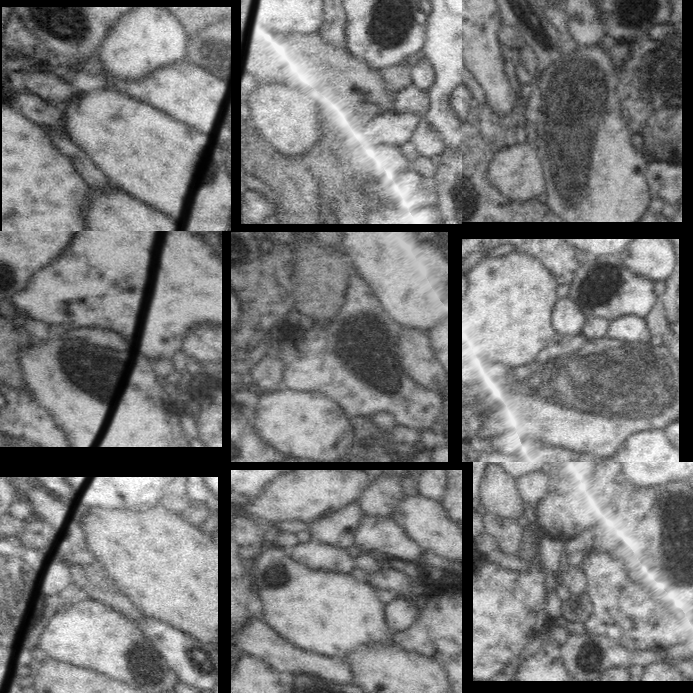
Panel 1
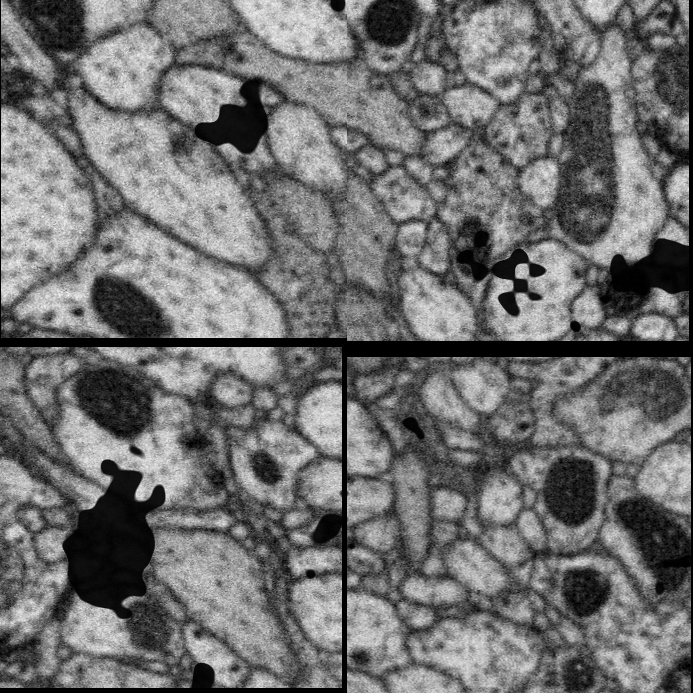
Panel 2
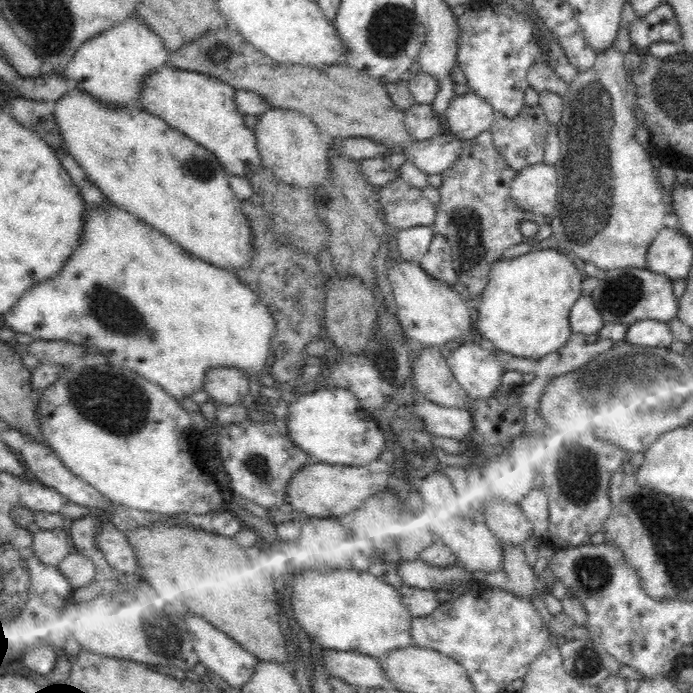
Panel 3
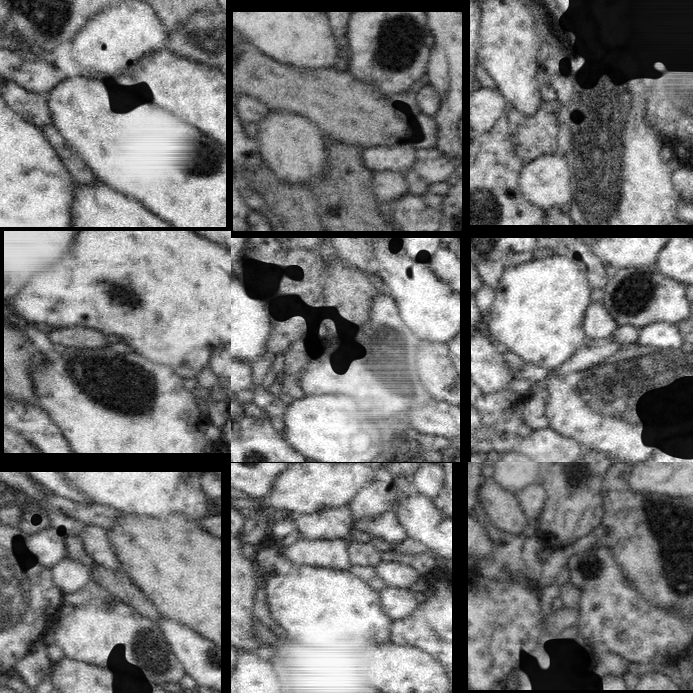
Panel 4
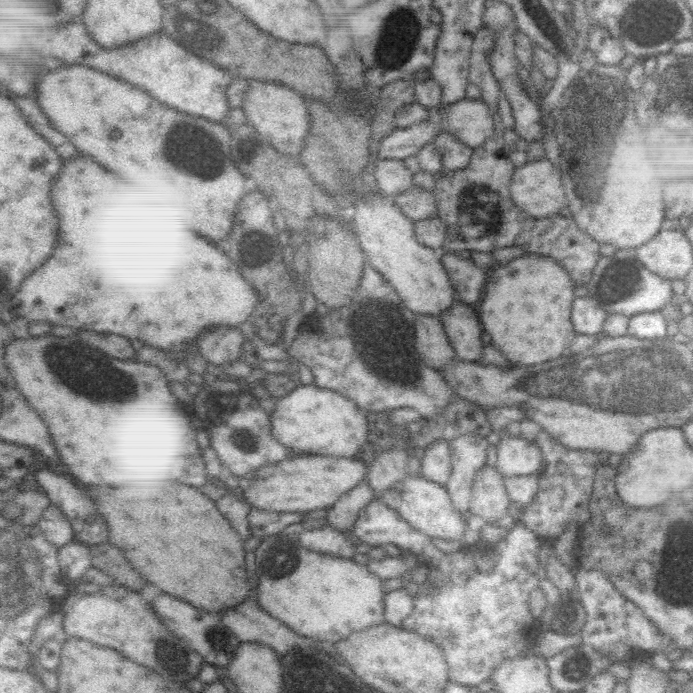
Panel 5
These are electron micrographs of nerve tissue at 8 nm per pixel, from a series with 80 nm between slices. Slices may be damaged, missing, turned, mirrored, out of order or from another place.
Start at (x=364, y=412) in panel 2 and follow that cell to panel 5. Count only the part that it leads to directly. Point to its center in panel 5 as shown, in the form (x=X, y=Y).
(x=310, y=420)

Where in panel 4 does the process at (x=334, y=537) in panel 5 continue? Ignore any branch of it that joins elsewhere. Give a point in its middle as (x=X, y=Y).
(x=332, y=554)

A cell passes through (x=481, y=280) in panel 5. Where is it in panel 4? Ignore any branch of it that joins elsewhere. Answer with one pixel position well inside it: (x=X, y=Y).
(x=446, y=263)

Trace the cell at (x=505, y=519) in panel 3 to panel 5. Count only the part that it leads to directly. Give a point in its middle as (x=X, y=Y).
(x=490, y=498)

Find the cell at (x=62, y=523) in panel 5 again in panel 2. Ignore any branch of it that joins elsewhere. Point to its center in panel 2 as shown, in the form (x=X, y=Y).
(x=52, y=545)

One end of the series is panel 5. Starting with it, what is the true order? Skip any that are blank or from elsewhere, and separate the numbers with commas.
5, 1, 4, 3, 2

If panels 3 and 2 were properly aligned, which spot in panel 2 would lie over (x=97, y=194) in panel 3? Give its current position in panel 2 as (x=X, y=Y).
(x=103, y=183)

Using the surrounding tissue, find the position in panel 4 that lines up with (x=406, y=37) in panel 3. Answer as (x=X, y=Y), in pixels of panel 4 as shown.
(x=413, y=47)

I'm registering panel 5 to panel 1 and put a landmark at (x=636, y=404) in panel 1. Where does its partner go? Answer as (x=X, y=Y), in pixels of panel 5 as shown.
(x=657, y=403)

